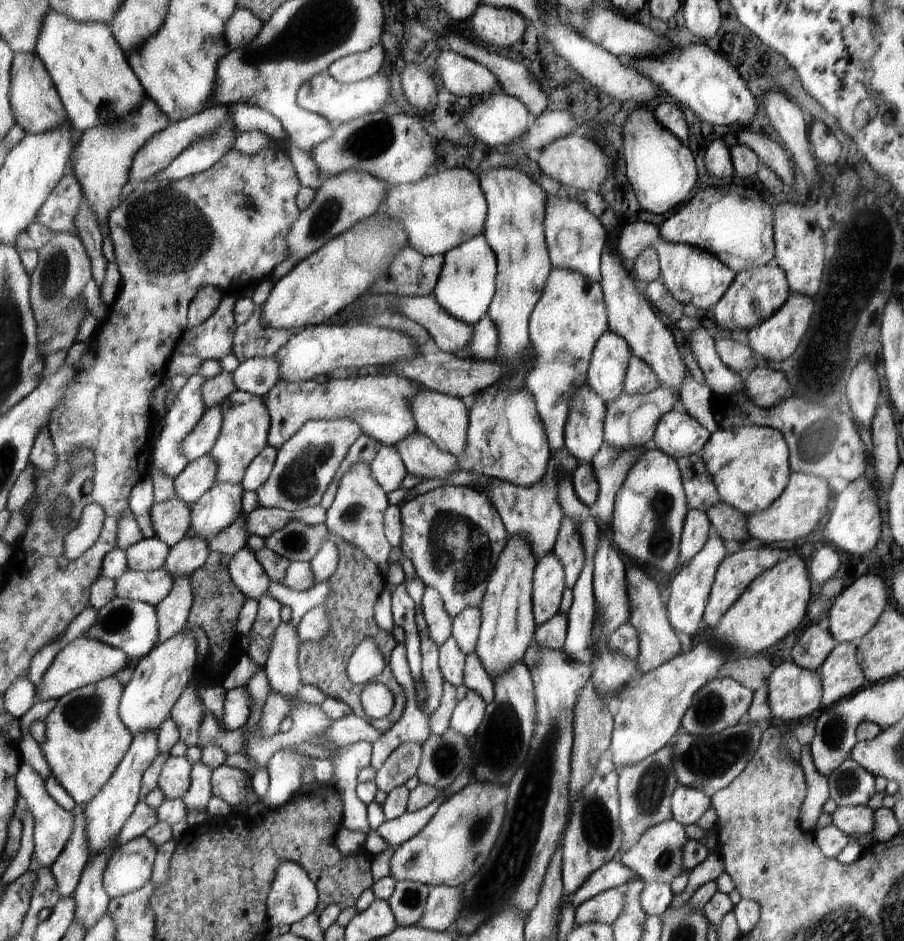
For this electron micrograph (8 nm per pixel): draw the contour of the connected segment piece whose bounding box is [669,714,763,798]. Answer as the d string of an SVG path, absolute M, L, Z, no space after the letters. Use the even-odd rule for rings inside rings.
M744 715L733 727L725 728L714 735L694 736L682 730L676 733L669 744L673 746L673 765L678 782L697 788L711 796L728 786L753 758L761 741L763 731Z

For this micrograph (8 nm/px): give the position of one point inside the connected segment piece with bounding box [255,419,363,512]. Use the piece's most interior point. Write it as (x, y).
(305, 465)

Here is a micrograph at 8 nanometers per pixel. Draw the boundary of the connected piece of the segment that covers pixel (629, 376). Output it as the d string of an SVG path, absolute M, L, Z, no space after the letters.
M632 354L623 382L623 390L629 395L650 393L660 388L657 374L646 361Z

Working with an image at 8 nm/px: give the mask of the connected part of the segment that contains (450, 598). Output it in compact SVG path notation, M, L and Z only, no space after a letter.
M443 485L407 500L400 507L403 520L401 551L414 565L417 577L423 580L426 587L439 592L444 608L452 620L466 608L479 606L510 537L492 500L470 487Z

